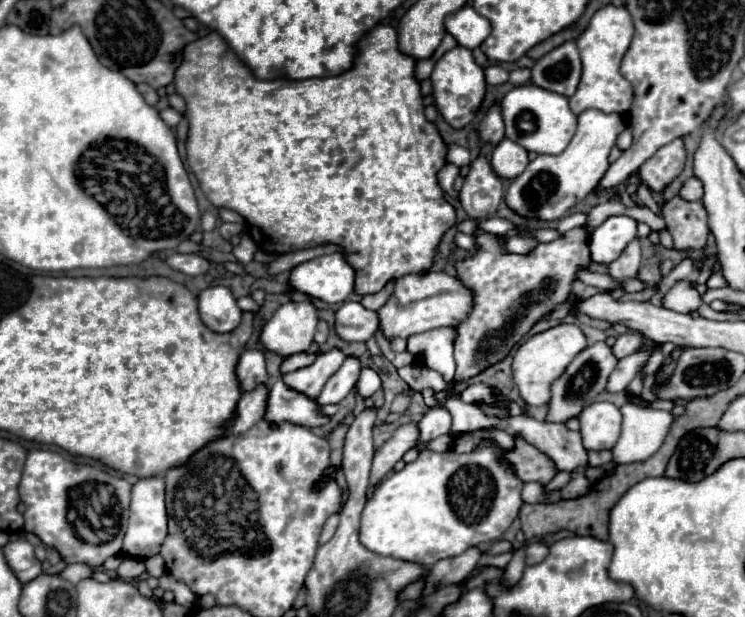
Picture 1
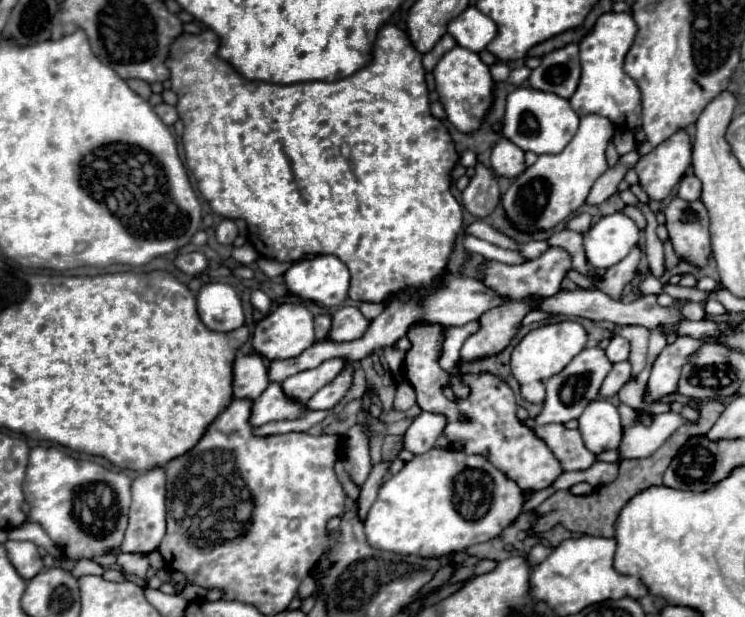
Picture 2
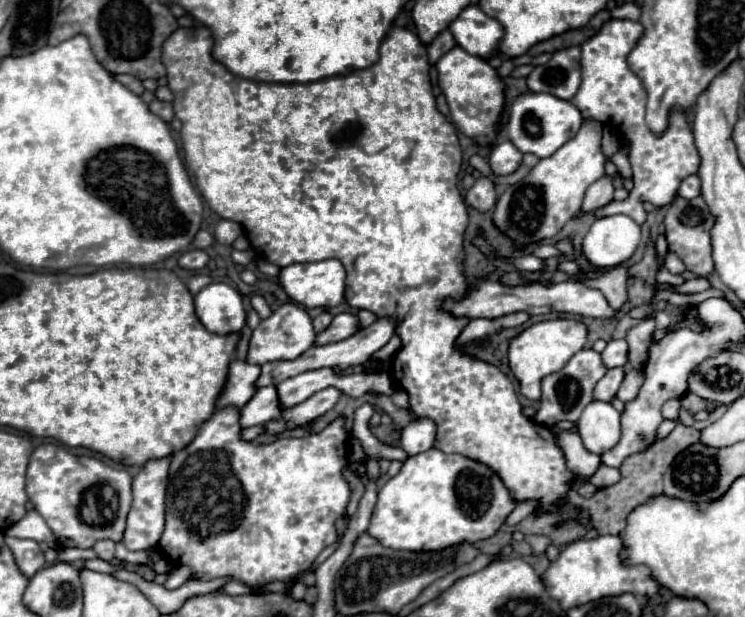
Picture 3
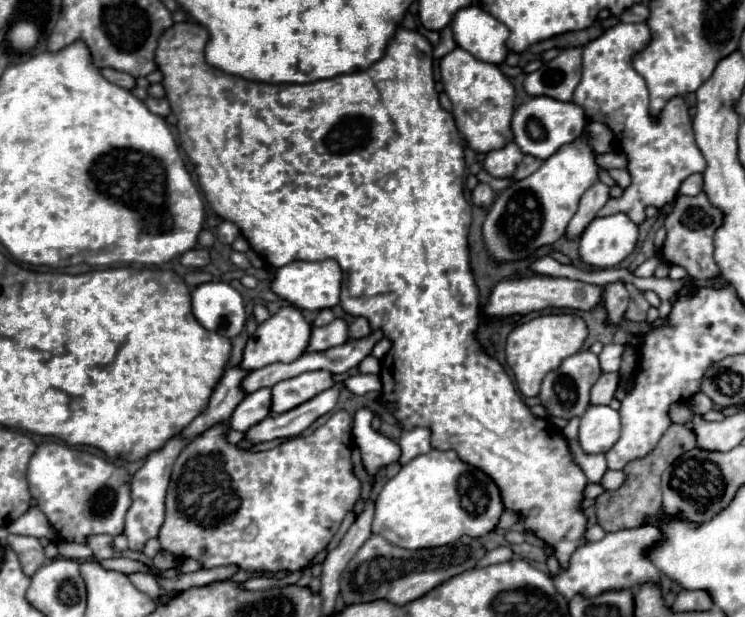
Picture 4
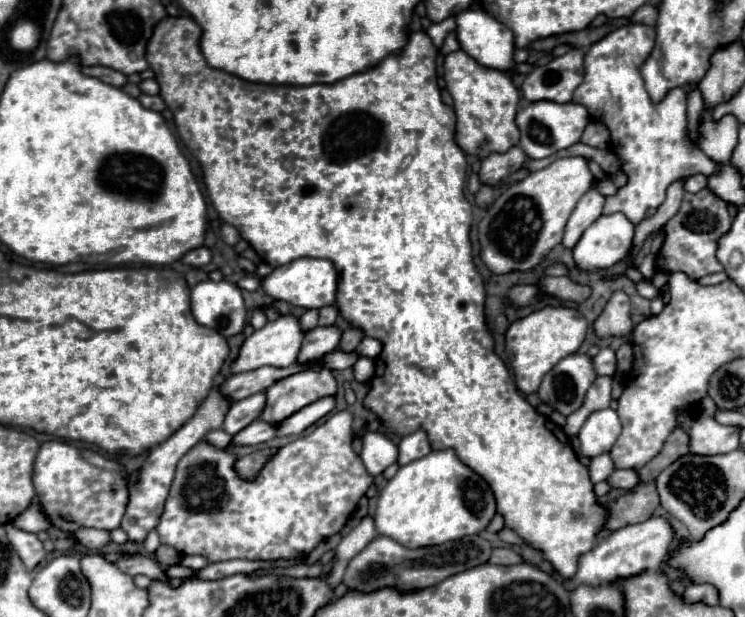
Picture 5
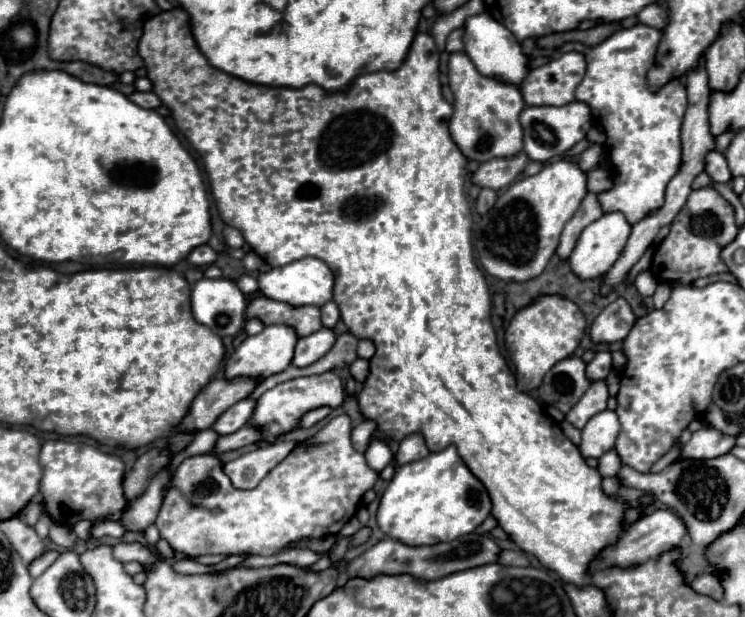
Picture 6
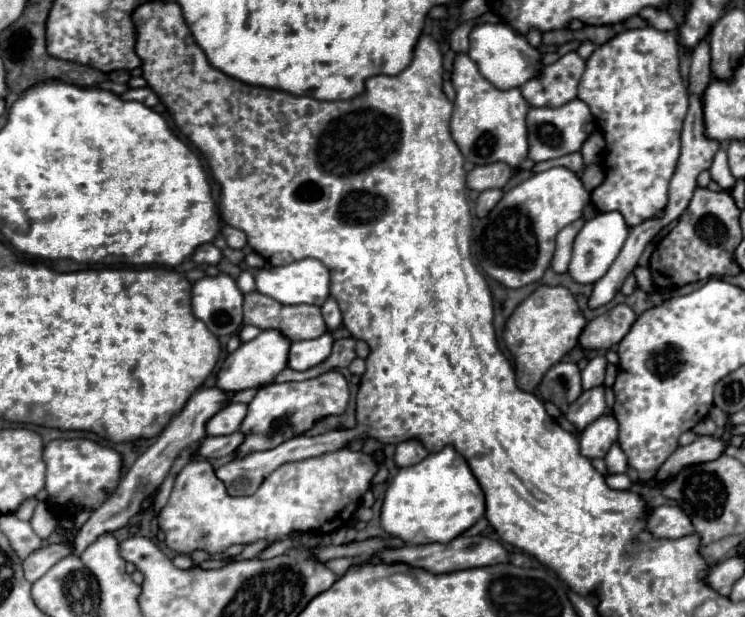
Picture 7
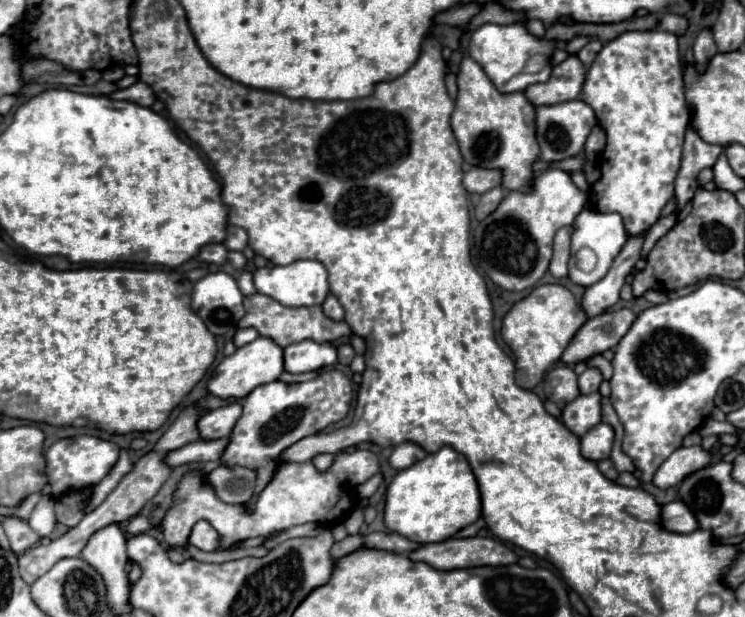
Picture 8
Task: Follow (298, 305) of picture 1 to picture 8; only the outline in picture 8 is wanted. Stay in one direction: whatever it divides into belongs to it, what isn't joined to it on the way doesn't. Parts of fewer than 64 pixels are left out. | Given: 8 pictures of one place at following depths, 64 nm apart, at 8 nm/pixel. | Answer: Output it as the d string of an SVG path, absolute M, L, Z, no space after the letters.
M256 338L254 342L238 348L232 356L226 356L210 374L208 378L208 394L218 396L222 400L226 398L236 398L242 400L246 398L256 386L266 384L266 382L274 382L280 378L280 374L284 372L282 366L282 348L276 346L270 338Z

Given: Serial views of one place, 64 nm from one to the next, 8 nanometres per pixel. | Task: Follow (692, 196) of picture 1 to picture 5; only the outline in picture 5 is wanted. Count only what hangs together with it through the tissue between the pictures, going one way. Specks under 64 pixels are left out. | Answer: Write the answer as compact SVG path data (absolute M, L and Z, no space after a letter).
M694 174L686 180L686 192L698 192L706 186L708 186L708 176L704 176L704 174Z

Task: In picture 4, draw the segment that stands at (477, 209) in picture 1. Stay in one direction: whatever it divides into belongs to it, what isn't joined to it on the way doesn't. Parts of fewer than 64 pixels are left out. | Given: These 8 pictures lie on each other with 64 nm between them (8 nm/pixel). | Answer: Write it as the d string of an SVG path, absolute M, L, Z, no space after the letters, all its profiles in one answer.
M478 184L474 190L472 190L472 202L480 208L488 208L492 202L494 202L494 192L488 184Z

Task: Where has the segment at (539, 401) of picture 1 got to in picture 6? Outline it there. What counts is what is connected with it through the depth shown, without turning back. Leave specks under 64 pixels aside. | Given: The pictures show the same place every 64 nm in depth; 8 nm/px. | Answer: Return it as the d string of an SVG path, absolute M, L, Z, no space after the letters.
M542 294L532 304L514 314L506 328L506 350L516 370L518 390L532 392L540 386L544 374L560 360L568 358L580 344L586 330L582 310L566 296Z

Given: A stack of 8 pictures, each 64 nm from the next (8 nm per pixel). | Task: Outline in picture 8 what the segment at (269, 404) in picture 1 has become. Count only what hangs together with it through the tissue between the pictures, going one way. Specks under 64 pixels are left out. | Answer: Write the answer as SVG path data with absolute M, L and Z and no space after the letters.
M228 404L218 410L210 410L210 412L202 414L196 424L198 432L200 432L200 440L228 438L240 412L242 412L240 404Z

